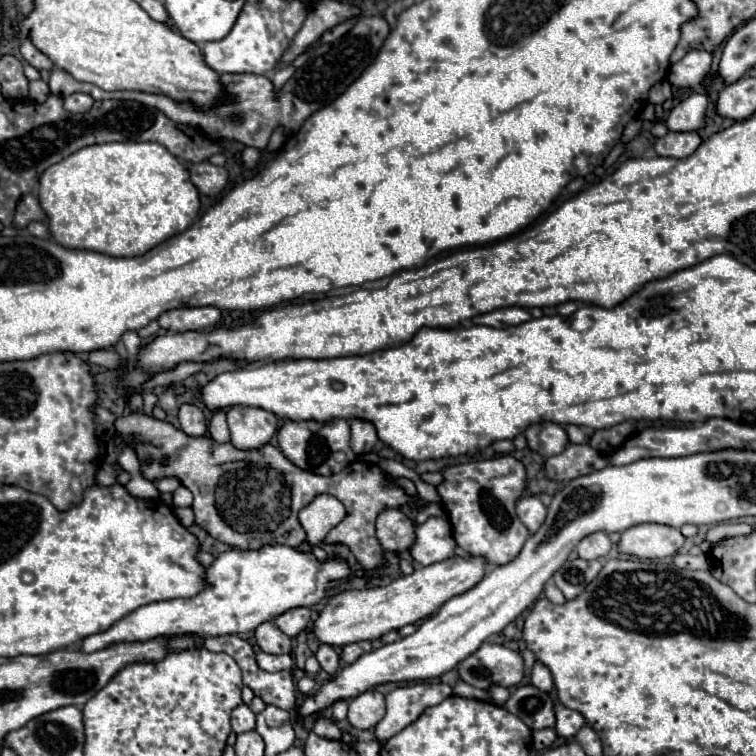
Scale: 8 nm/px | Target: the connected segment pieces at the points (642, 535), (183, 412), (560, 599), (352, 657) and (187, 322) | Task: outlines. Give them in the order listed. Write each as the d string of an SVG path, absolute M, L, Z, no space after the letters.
M638 524L622 532L618 552L638 556L642 560L658 560L674 556L684 546L684 536L678 528L662 524Z
M184 404L178 412L180 428L188 436L204 436L206 434L206 418L202 410L194 404Z
M552 580L546 582L546 586L544 586L544 596L546 596L550 602L554 602L554 604L564 604L564 602L566 602L564 594L556 588L556 584L552 584Z
M356 642L356 644L348 644L342 648L342 660L344 664L352 664L356 662L362 654L372 650L372 642Z
M214 306L206 308L176 308L168 310L158 318L158 324L168 332L188 332L204 330L216 326L220 320L220 310Z

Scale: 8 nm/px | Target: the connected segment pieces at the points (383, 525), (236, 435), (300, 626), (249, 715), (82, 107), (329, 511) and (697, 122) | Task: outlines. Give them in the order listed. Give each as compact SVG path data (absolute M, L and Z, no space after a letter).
M398 508L384 510L376 518L376 538L388 552L406 552L416 542L416 524Z
M234 406L226 416L236 448L262 448L278 430L278 418L262 408Z
M292 608L292 610L284 612L284 614L280 614L278 618L274 618L274 624L284 634L288 634L290 638L294 638L294 636L298 636L308 626L310 618L312 618L310 608Z
M240 704L232 712L232 730L236 734L242 734L242 732L250 732L254 728L256 728L256 714L246 704Z
M72 94L64 98L64 108L70 112L86 112L92 108L92 104L94 100L88 94Z
M322 494L300 512L300 524L308 534L308 542L316 546L344 516L344 504L340 504L340 500L336 500L334 496Z
M694 92L686 100L678 102L668 118L664 120L666 128L672 132L696 132L704 128L704 114L706 114L708 98L704 92Z

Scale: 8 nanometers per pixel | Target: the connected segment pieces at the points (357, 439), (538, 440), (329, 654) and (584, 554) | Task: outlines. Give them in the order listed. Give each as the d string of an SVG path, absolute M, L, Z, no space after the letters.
M350 420L350 430L352 430L350 446L352 446L354 454L368 454L374 448L374 444L378 442L376 428L370 422Z
M552 422L528 426L528 430L524 434L528 438L528 446L534 452L542 454L544 458L560 454L570 442L568 434L566 434L566 428L560 426L560 424L552 424Z
M320 644L318 652L316 652L316 658L322 666L322 670L326 670L328 674L336 674L338 668L340 668L340 656L336 654L336 650L328 644Z
M594 532L590 536L586 536L584 540L580 540L580 544L576 546L576 552L582 560L596 560L596 558L604 558L612 548L612 542L608 538L606 532Z

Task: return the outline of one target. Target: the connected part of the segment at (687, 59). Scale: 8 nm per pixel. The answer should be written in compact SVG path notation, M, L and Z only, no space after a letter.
M692 50L682 60L670 66L668 82L676 88L700 88L710 72L712 54L706 50Z

